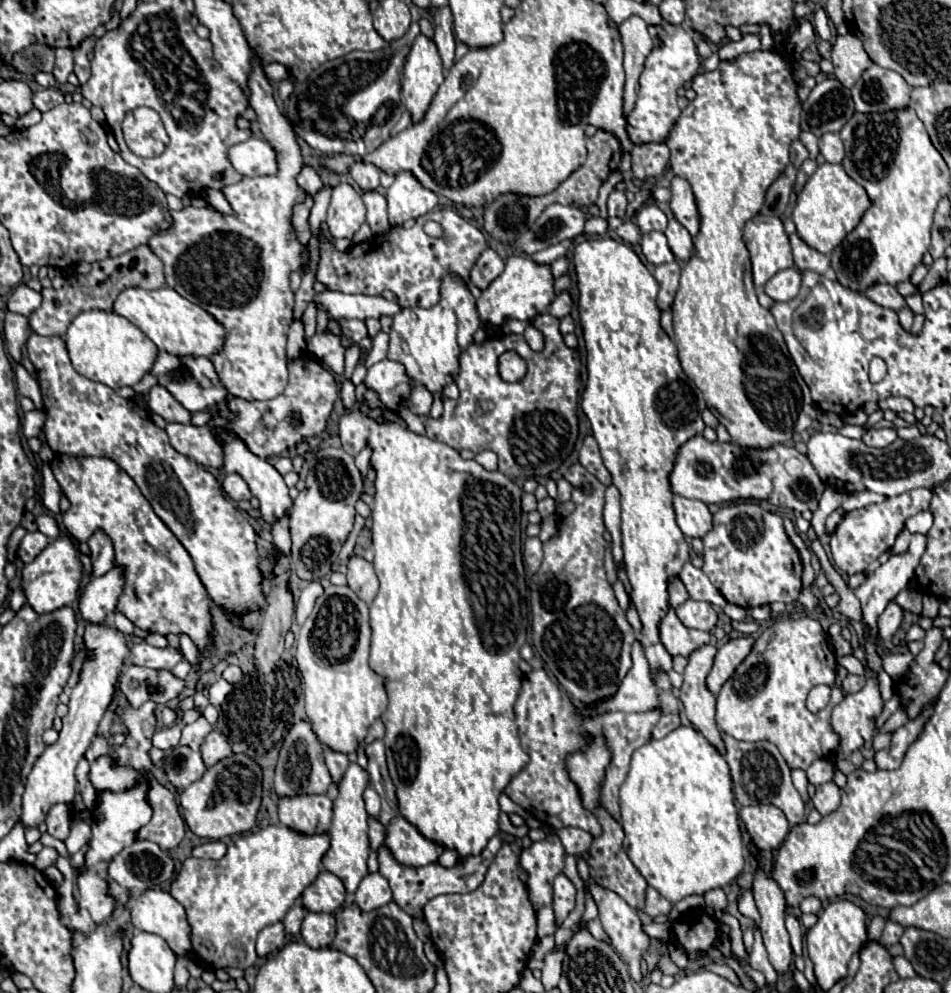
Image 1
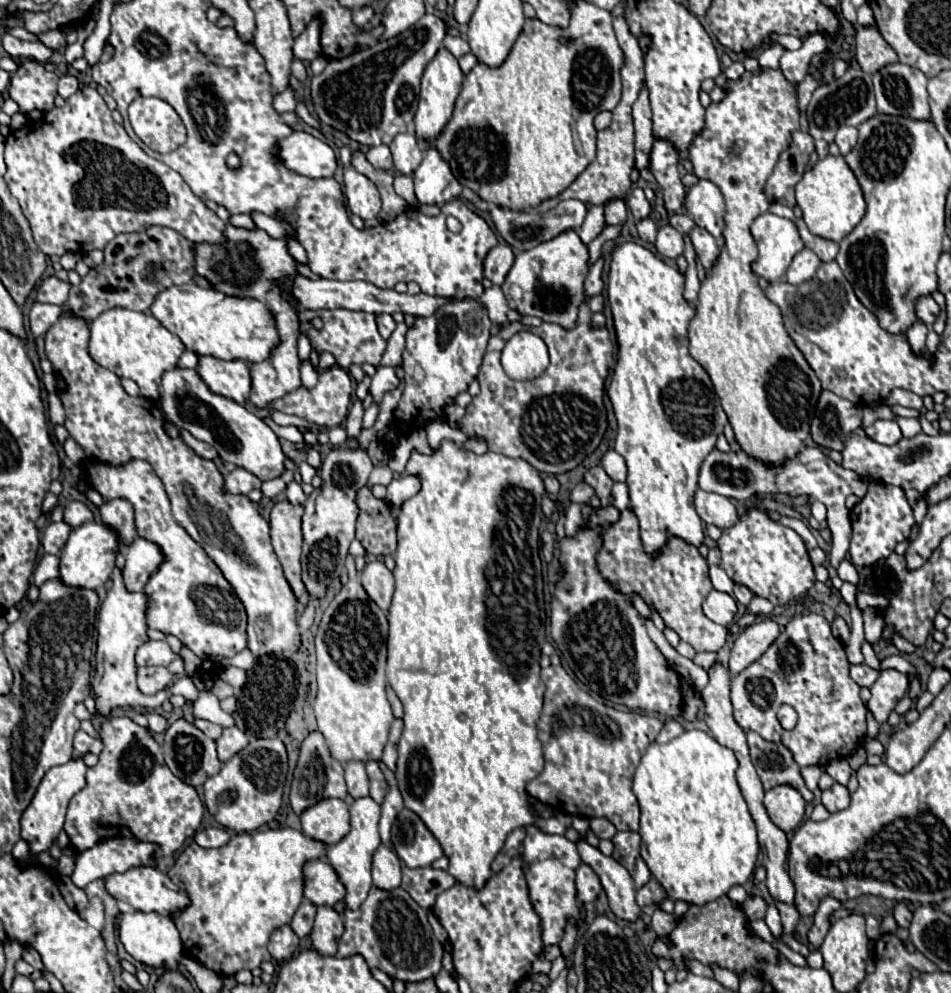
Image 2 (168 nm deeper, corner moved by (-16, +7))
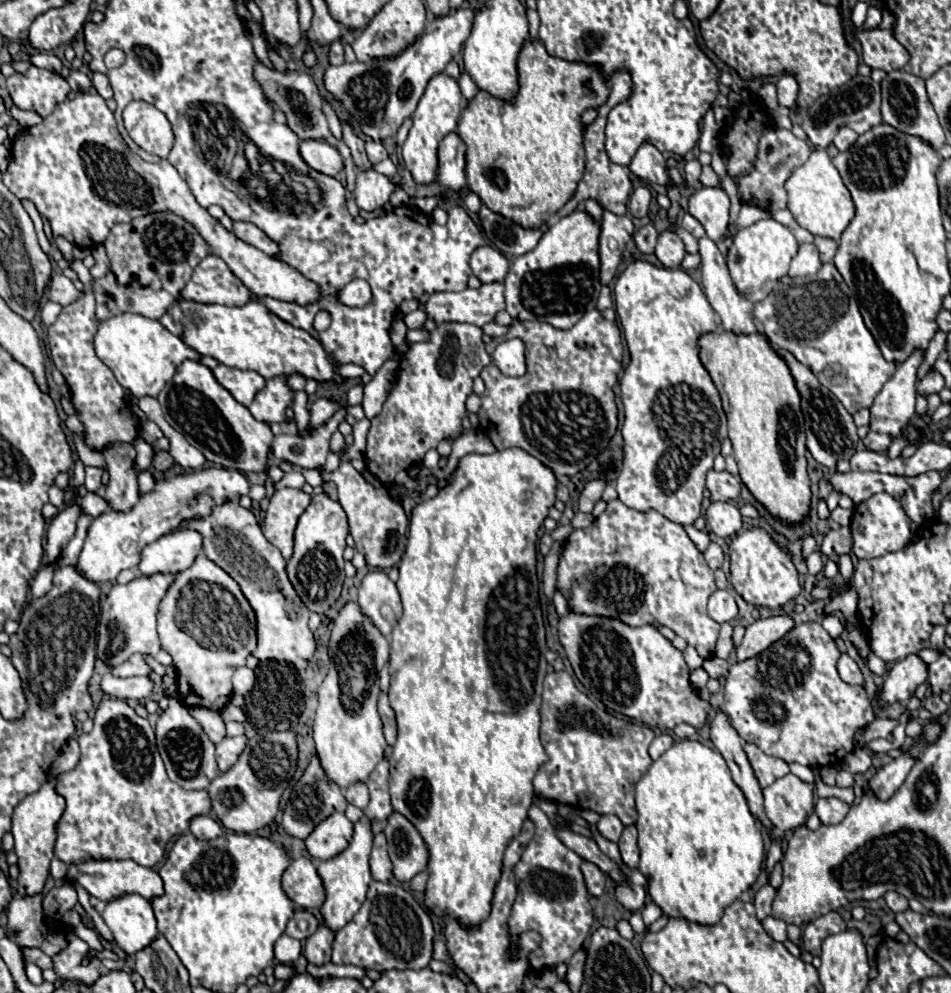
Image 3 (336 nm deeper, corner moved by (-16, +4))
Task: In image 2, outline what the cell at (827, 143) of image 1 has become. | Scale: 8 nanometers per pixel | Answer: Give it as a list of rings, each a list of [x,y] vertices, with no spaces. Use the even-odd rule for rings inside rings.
[[[840,126],[834,142],[838,144],[838,148],[840,148],[842,156],[844,156],[856,146],[856,140],[858,140],[858,130],[854,126]]]

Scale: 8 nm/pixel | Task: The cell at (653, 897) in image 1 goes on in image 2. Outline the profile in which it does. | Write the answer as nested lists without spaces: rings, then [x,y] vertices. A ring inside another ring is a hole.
[[[650,878],[648,884],[644,884],[644,886],[638,890],[638,894],[636,894],[636,902],[638,902],[640,908],[650,906],[650,904],[658,904],[658,902],[664,900],[664,898],[666,898],[666,892],[664,892],[664,888],[658,884],[656,878]]]

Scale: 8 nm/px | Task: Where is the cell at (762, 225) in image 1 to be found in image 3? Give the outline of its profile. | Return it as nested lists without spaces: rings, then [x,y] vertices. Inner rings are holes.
[[[768,217],[746,229],[738,229],[734,235],[734,247],[736,247],[736,255],[730,255],[728,251],[728,269],[732,281],[738,291],[752,293],[760,289],[766,281],[778,281],[788,273],[790,261],[798,251],[798,241],[788,227]]]

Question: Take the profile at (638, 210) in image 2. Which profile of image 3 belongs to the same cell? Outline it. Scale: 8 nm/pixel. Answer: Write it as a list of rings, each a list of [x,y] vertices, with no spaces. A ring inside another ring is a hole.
[[[636,187],[632,197],[630,197],[630,203],[628,203],[628,209],[634,217],[642,219],[648,215],[648,205],[650,205],[650,191],[646,187]]]

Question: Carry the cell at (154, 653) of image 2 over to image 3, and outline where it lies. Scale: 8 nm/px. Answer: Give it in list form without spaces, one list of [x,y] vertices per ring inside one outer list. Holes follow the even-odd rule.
[[[142,653],[132,655],[126,663],[112,669],[112,675],[116,675],[116,677],[134,677],[134,675],[150,675],[150,673],[152,673],[152,669],[146,663],[146,655],[142,655]]]

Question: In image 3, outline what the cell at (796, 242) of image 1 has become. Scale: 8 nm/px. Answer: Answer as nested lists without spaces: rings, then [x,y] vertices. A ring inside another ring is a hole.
[[[814,237],[814,245],[818,247],[820,251],[820,261],[822,263],[828,263],[834,259],[836,255],[836,249],[838,249],[838,243],[834,239],[826,239],[826,237]]]

